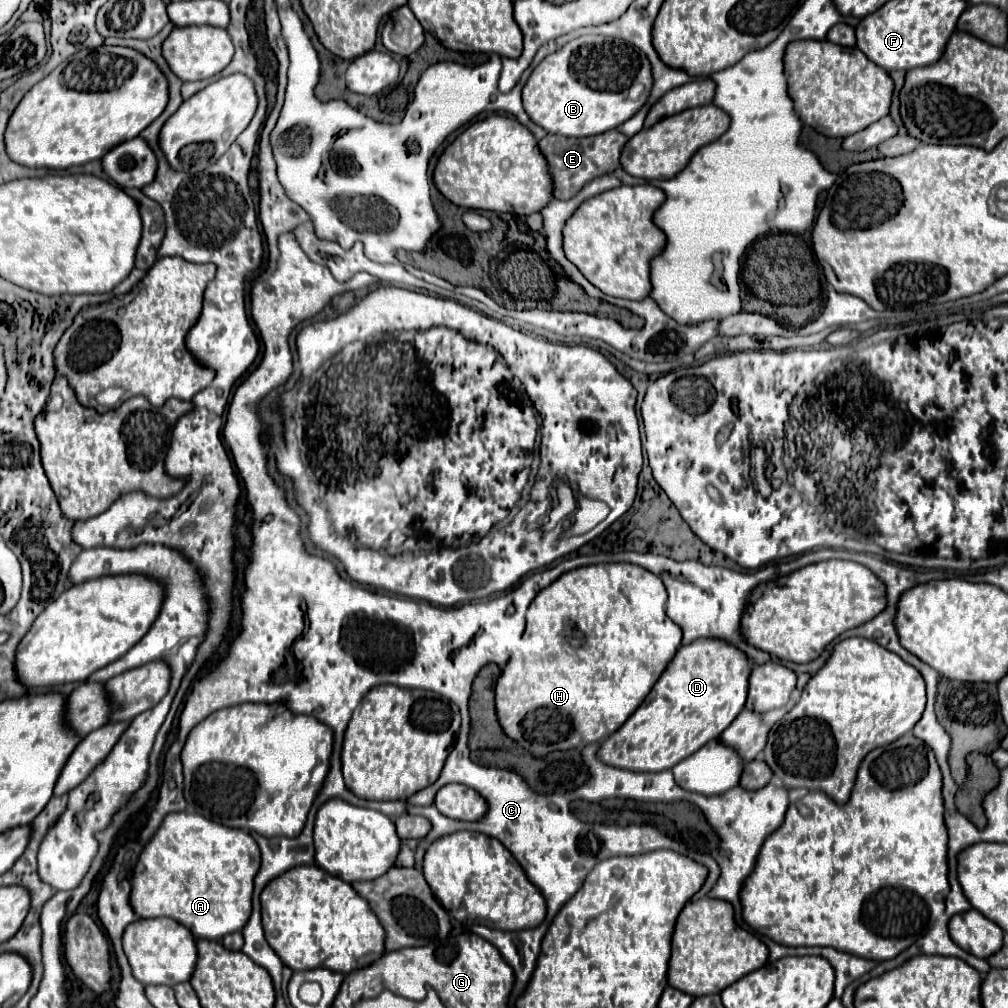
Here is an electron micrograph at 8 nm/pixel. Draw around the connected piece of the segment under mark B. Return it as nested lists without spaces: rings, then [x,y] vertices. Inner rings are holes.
[[[587,34],[587,36],[579,36],[567,42],[561,50],[549,54],[533,70],[529,82],[523,88],[523,106],[525,106],[525,112],[531,116],[531,120],[539,124],[541,128],[545,128],[549,134],[571,136],[571,138],[597,136],[597,134],[615,130],[617,126],[627,122],[631,116],[635,116],[641,110],[641,106],[647,102],[651,86],[653,86],[651,62],[641,48],[615,36]],[[633,84],[641,84],[645,88],[637,100],[629,98],[629,90]]]

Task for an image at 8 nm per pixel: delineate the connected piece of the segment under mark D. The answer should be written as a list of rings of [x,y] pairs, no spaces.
[[[703,638],[681,646],[641,708],[601,744],[599,758],[605,764],[633,772],[671,770],[703,744],[719,738],[737,718],[747,702],[749,676],[751,662],[747,654],[725,640]]]

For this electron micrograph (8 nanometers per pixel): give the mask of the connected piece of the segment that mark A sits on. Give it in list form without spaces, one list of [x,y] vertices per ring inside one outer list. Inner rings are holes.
[[[171,814],[165,816],[161,828],[139,856],[133,874],[133,910],[139,918],[167,916],[187,926],[195,938],[223,940],[223,936],[241,932],[251,918],[253,910],[253,880],[261,868],[261,850],[255,838],[245,830],[233,830],[207,820],[197,814]]]

